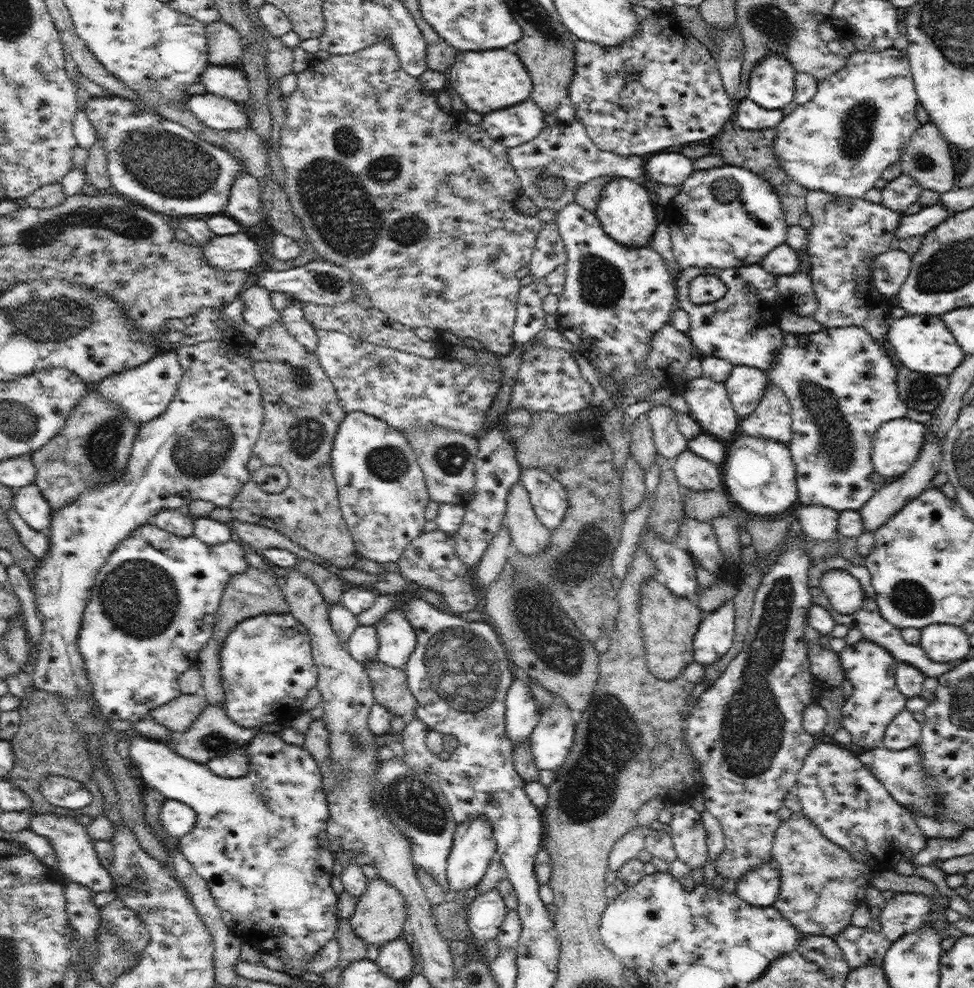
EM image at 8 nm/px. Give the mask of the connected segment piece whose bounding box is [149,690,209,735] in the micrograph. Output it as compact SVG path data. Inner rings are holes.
M202 690L194 694L180 693L178 698L152 709L149 716L156 719L169 732L179 735L192 726L208 705Z

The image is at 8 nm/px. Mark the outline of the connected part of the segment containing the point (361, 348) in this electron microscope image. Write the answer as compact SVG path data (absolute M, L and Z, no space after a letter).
M316 328L315 331L318 335L315 354L326 377L335 387L342 408L347 413L360 410L372 414L403 433L414 428L440 426L444 430L456 430L474 437L484 424L486 412L490 410L494 397L500 390L502 372L498 366L467 366L463 362L441 359L438 356L427 359L380 346L370 340L361 341L336 330Z

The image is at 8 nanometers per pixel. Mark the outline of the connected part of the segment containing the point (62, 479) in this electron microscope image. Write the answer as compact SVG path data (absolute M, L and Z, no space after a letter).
M100 383L86 384L86 393L70 411L64 427L42 448L29 454L36 467L34 483L53 512L72 503L88 487L96 489L116 481L128 467L138 425L122 411L118 403L98 395L97 384Z

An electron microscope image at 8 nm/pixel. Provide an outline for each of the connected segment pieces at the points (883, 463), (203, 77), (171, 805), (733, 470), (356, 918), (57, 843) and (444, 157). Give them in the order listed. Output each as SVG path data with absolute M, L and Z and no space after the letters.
M907 417L882 424L872 441L874 472L888 481L903 475L920 456L926 442L926 424Z
M208 62L208 67L200 73L200 84L204 84L208 92L250 107L248 78L242 71L232 66L214 65Z
M173 799L164 801L159 815L164 831L176 839L186 836L194 828L197 818L192 807Z
M739 433L728 444L727 455L722 463L724 489L738 506L754 515L775 515L790 512L798 502L795 464L788 445L766 437L748 436Z
M380 877L369 881L367 889L357 899L355 911L350 916L354 934L360 940L364 940L366 945L372 946L384 946L387 942L400 937L407 926L406 922L406 902L402 894Z
M34 813L30 818L29 829L36 832L38 836L44 836L52 845L59 867L57 873L61 878L76 881L92 889L94 894L100 891L114 890L110 873L98 859L94 847L95 840L90 837L86 826L80 822L78 817L54 813Z
M390 42L374 43L354 54L330 55L324 60L313 60L297 74L297 88L284 99L286 119L279 139L279 156L285 172L285 192L320 258L347 268L353 278L360 279L372 305L386 314L389 320L413 329L428 326L436 331L452 330L462 340L474 338L494 354L507 355L517 344L513 326L522 284L516 277L516 271L531 262L543 222L537 215L518 212L514 206L522 190L515 168L510 164L508 148L494 140L482 126L466 122L464 114L441 108L435 102L436 93L422 86L419 77L410 76L401 67Z

